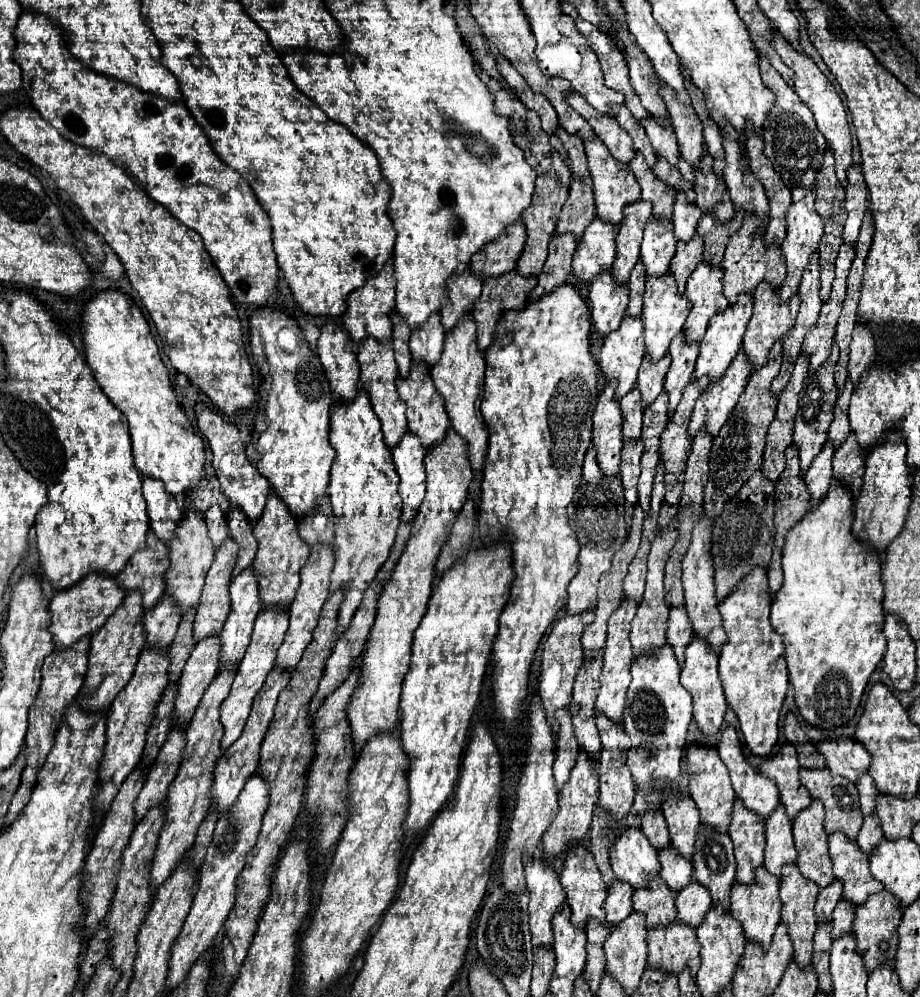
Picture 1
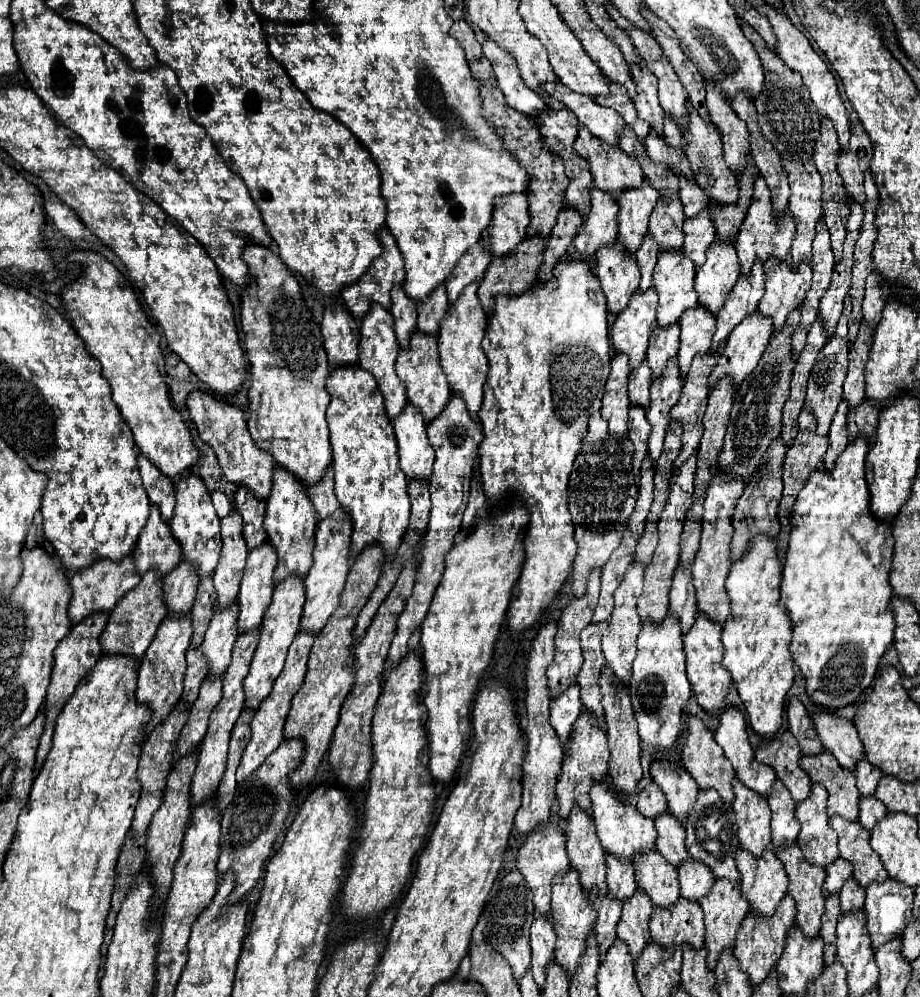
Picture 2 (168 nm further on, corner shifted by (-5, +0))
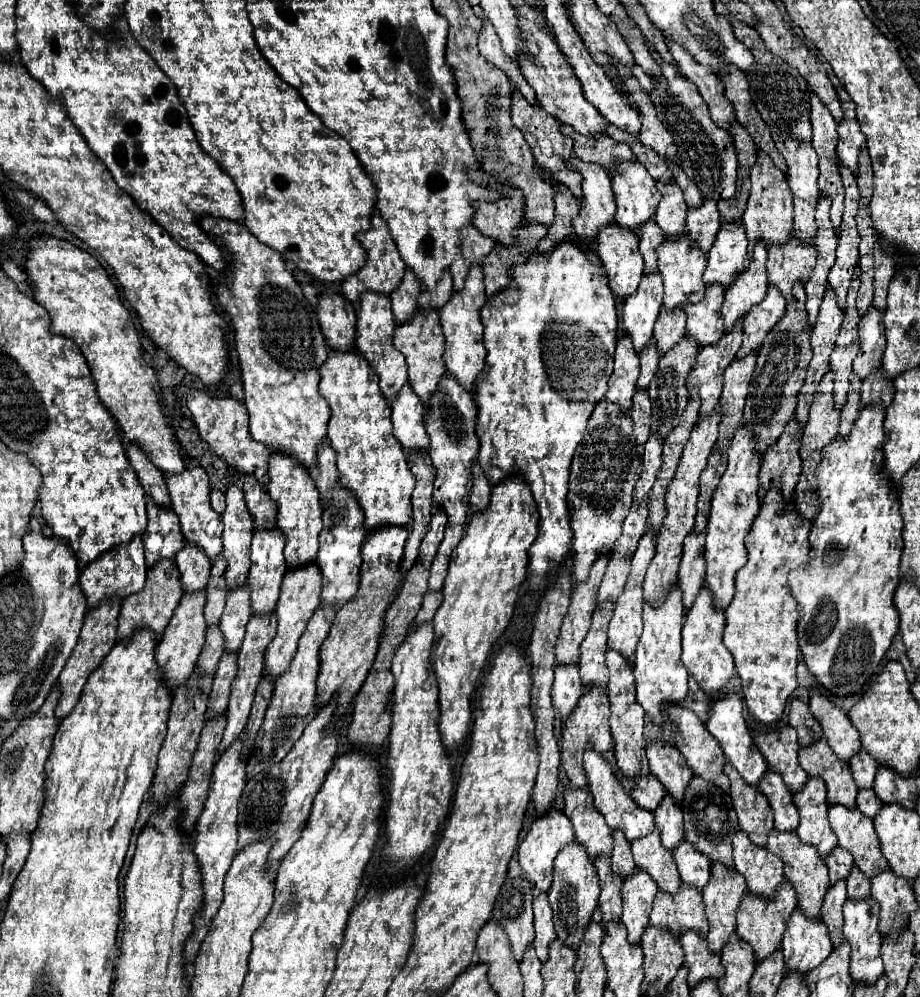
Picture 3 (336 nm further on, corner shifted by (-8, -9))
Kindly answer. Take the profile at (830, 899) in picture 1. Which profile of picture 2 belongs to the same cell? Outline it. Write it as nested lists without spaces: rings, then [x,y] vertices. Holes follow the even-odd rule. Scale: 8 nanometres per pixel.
[[[843,858],[835,860],[831,866],[827,866],[827,878],[825,878],[825,884],[823,884],[823,896],[831,896],[831,894],[839,894],[843,884],[851,878],[851,872],[853,872],[853,866],[849,862],[845,862]]]

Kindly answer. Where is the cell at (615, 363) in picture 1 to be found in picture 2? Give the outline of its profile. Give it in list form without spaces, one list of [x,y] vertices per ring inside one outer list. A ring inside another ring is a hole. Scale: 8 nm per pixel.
[[[649,288],[647,292],[635,292],[629,306],[617,316],[611,342],[617,354],[629,356],[629,368],[637,368],[645,360],[647,342],[651,328],[655,324],[655,310],[657,310],[657,292]]]

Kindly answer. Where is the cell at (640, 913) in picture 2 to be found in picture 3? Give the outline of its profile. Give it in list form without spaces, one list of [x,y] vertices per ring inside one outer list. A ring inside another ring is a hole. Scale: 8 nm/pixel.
[[[638,867],[634,869],[634,873],[630,873],[624,879],[624,885],[622,885],[624,911],[622,911],[620,919],[628,929],[630,943],[640,941],[640,937],[648,925],[648,915],[650,915],[656,893],[658,893],[658,887],[656,887],[654,879]]]

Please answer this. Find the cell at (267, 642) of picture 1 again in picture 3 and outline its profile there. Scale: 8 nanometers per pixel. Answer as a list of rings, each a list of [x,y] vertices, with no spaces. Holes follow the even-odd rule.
[[[312,561],[312,565],[306,565],[304,569],[296,569],[296,573],[286,573],[284,581],[282,581],[282,591],[280,591],[280,599],[276,605],[276,615],[278,615],[278,633],[274,637],[274,641],[268,645],[266,649],[266,667],[264,673],[272,679],[276,679],[278,675],[282,675],[294,653],[296,653],[296,645],[298,639],[302,637],[308,619],[314,615],[316,607],[320,605],[320,589],[322,589],[322,581],[320,581],[320,569],[316,569],[316,563]]]

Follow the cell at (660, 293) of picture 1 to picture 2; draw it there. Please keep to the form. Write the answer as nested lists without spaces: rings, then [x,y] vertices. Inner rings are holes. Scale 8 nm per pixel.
[[[661,252],[655,272],[653,288],[659,296],[657,308],[657,326],[667,328],[677,324],[685,310],[695,308],[697,292],[693,290],[695,266],[683,252]]]

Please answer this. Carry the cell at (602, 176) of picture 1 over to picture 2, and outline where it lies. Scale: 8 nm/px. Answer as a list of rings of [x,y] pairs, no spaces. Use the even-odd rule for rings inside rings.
[[[583,124],[579,126],[575,150],[589,162],[595,186],[613,194],[613,198],[619,198],[621,192],[643,184],[643,172],[637,160],[627,156],[621,148],[613,148],[595,138]]]

